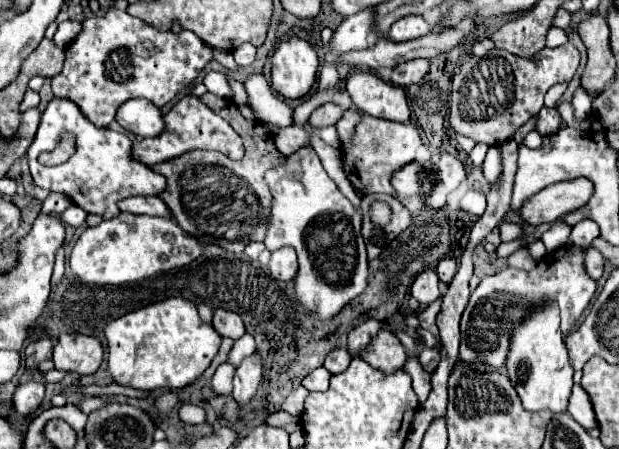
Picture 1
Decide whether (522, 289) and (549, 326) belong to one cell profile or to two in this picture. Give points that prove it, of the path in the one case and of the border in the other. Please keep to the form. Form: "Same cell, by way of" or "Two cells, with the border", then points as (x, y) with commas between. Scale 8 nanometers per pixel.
Two cells, with the border (516, 328), (516, 325), (521, 324), (523, 320), (526, 320), (539, 308), (555, 303), (560, 310), (560, 329), (565, 336)

